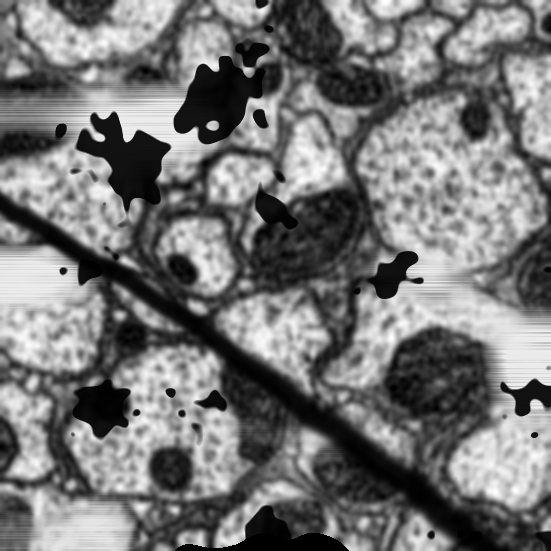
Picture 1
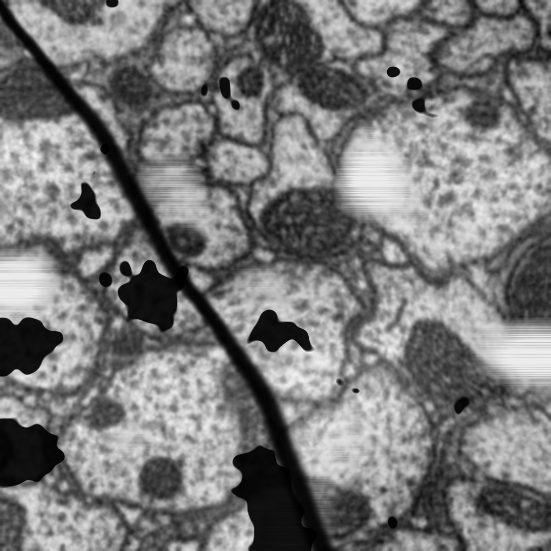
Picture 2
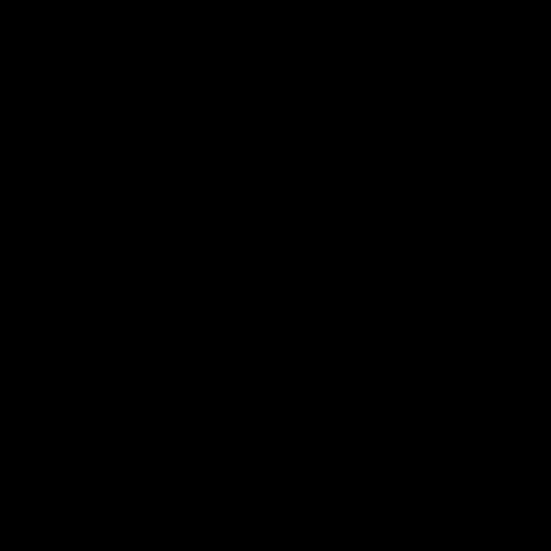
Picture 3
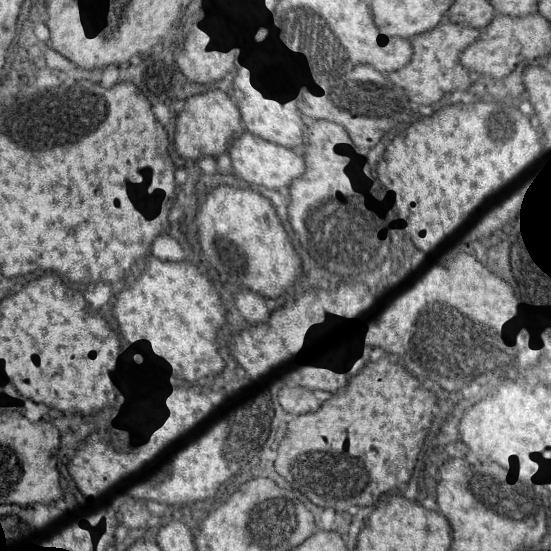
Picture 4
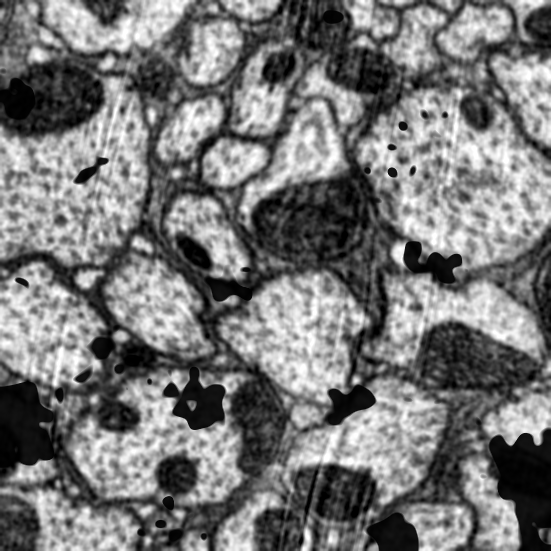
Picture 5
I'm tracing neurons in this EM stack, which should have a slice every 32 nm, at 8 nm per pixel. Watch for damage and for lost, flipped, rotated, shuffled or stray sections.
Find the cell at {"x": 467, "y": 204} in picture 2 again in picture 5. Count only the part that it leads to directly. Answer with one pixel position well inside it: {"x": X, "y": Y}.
{"x": 455, "y": 174}

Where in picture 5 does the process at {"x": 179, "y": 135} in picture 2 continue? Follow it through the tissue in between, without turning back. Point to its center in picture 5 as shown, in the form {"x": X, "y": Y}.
{"x": 191, "y": 126}

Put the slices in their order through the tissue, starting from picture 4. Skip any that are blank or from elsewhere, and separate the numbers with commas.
4, 5, 1, 2

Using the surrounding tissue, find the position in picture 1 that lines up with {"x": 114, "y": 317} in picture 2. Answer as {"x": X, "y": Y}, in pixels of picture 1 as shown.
{"x": 115, "y": 309}

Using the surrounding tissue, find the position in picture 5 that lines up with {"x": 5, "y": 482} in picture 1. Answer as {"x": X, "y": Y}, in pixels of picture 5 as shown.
{"x": 7, "y": 486}

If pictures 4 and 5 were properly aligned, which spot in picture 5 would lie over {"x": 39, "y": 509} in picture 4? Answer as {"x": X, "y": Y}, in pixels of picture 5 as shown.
{"x": 39, "y": 490}

